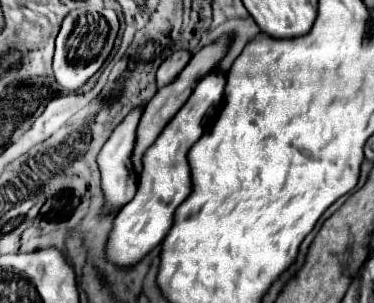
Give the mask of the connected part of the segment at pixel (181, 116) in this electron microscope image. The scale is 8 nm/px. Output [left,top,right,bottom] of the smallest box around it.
[106,70,226,270]

